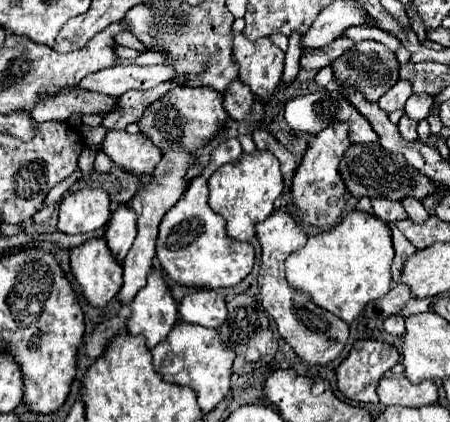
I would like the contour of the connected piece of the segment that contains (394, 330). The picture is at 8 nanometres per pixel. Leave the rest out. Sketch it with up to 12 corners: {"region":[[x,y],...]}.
{"region":[[399,314],[385,320],[385,330],[393,336],[405,334],[405,322]]}

